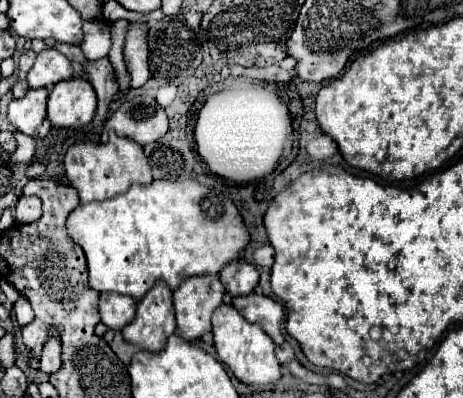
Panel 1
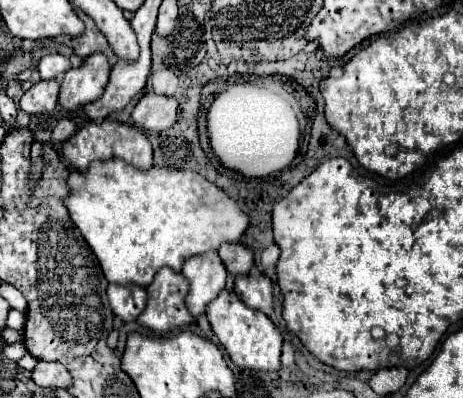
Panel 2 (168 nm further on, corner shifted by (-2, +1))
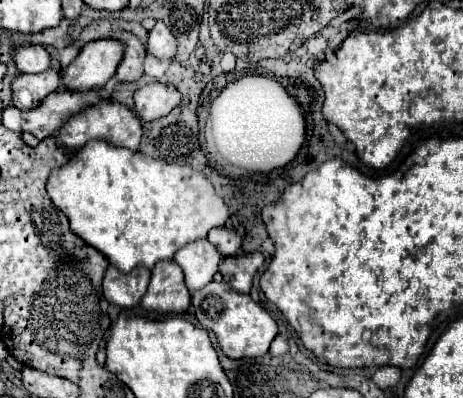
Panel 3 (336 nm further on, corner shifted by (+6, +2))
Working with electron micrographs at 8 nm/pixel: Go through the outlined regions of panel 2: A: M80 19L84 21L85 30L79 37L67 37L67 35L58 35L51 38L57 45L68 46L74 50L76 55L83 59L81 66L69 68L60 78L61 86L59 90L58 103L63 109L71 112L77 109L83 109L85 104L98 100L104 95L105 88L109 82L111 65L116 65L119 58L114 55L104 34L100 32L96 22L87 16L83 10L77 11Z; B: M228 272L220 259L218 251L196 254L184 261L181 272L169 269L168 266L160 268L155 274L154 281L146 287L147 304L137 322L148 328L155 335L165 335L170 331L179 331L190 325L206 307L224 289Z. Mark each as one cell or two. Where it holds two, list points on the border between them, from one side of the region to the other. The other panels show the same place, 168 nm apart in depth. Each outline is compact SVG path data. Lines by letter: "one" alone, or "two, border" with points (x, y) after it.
A: two, border (83, 59), (94, 51), (101, 51), (111, 64)
B: two, border (181, 272), (188, 283), (184, 304), (195, 318)

